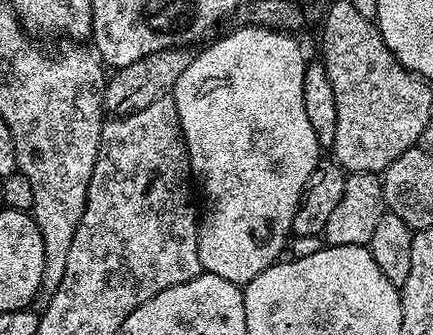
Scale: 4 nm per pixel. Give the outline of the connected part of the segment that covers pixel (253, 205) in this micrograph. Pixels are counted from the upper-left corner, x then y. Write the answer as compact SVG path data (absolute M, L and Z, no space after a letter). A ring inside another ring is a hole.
M247 26L224 36L221 40L213 42L209 48L204 48L193 55L190 66L182 70L182 74L176 79L176 84L171 90L172 101L178 110L180 129L184 135L184 145L188 148L188 161L192 167L193 177L204 179L204 200L208 205L202 208L202 215L198 220L198 258L200 267L204 272L214 274L218 278L226 278L231 284L246 285L250 283L262 270L266 270L271 264L281 259L280 251L284 248L288 236L292 232L292 219L294 210L298 206L300 196L304 193L306 182L310 174L314 174L316 165L322 159L322 149L318 138L314 134L314 126L310 126L306 119L306 105L302 102L302 82L304 81L304 66L306 57L300 49L300 44L295 40L295 35L275 28L262 28L259 26Z

